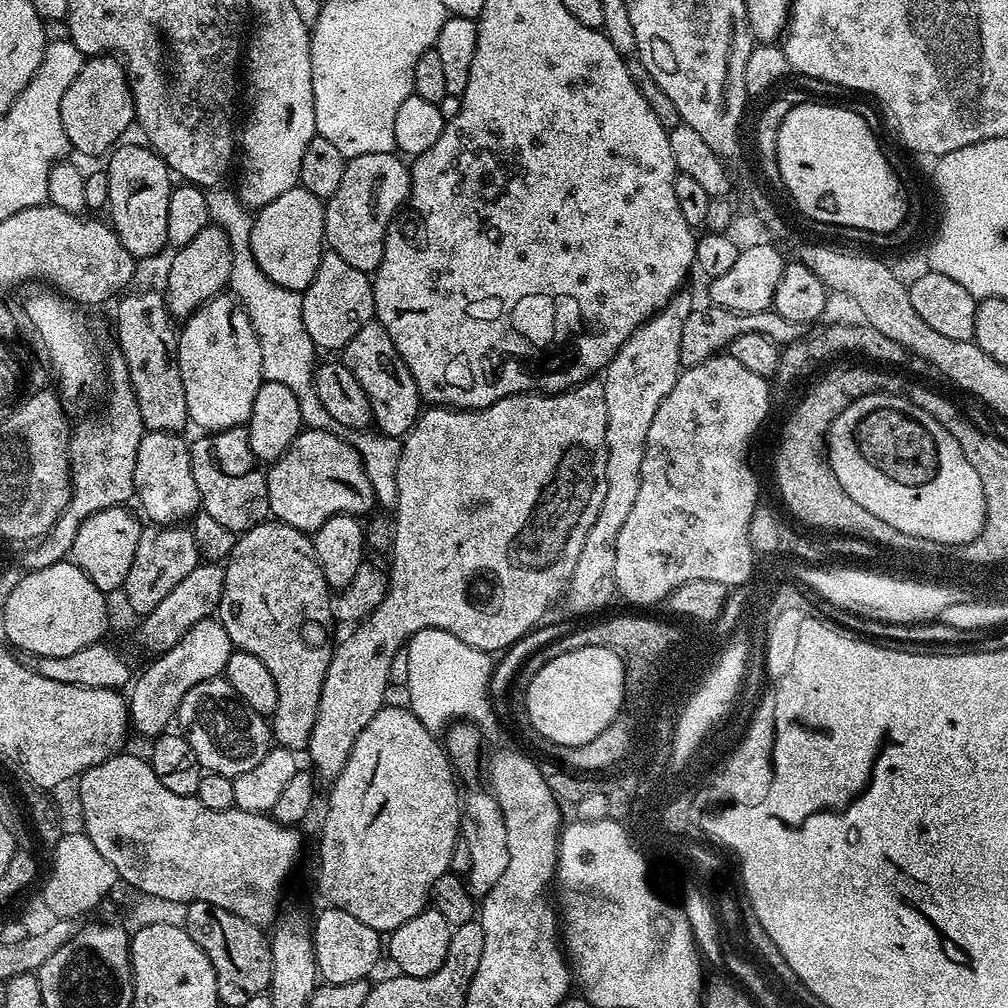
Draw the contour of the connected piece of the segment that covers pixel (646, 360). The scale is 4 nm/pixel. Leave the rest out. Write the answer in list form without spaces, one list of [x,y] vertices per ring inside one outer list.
[[[687,291],[676,293],[672,303],[646,321],[641,328],[616,352],[608,367],[602,373],[602,383],[606,394],[606,498],[602,498],[602,510],[598,510],[598,518],[594,518],[594,526],[586,534],[586,542],[582,554],[576,563],[576,569],[568,582],[566,601],[576,612],[596,612],[611,602],[617,595],[614,582],[614,562],[616,561],[616,543],[618,530],[630,515],[630,506],[634,506],[638,495],[638,482],[642,482],[642,454],[646,450],[646,434],[650,434],[650,422],[654,422],[654,414],[658,414],[658,406],[670,390],[674,390],[674,382],[682,371],[678,342],[682,342],[682,322],[691,314],[694,301],[687,296]]]

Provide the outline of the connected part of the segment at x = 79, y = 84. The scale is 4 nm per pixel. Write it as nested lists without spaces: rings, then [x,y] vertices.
[[[112,54],[85,59],[78,78],[74,78],[74,82],[70,82],[70,90],[66,90],[66,94],[62,94],[62,130],[66,130],[69,145],[75,151],[77,148],[84,156],[102,155],[101,157],[103,157],[121,139],[119,136],[128,127],[133,127],[135,118],[134,98],[128,85],[128,74],[119,59]]]

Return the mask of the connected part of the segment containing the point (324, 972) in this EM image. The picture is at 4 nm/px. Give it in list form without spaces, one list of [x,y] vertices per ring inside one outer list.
[[[324,906],[324,909],[314,916],[312,945],[316,947],[319,979],[326,984],[368,980],[380,956],[382,960],[381,933],[365,926],[363,922],[358,922],[358,918],[346,914],[346,910],[338,910],[331,906]]]

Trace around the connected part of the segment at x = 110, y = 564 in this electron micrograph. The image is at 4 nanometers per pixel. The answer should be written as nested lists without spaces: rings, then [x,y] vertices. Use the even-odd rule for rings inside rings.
[[[127,507],[98,510],[98,514],[90,514],[78,526],[78,534],[74,534],[74,542],[70,553],[71,563],[77,564],[105,594],[119,593],[126,582],[126,574],[130,574],[130,562],[134,562],[134,550],[138,550],[138,538],[142,524],[136,521],[135,511],[127,512]]]

